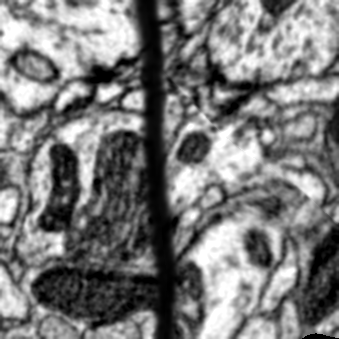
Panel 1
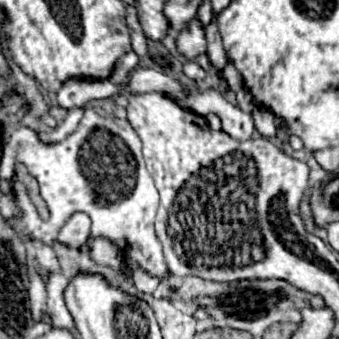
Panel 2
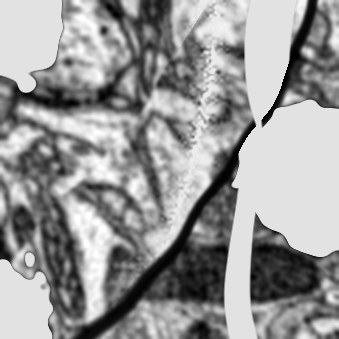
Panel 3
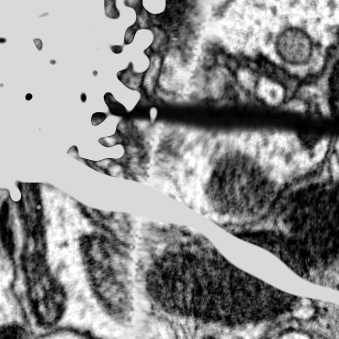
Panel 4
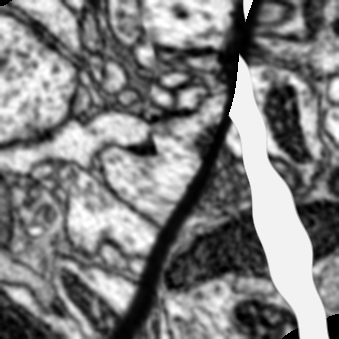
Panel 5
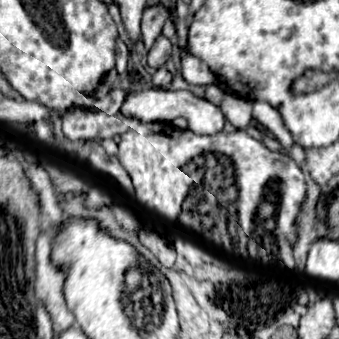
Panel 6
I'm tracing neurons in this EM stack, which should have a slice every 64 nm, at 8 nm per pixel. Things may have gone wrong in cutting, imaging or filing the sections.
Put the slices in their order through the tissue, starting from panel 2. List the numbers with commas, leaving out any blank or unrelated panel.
2, 6, 1, 5, 3, 4

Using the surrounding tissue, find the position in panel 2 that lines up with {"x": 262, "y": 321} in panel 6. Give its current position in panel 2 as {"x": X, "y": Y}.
{"x": 251, "y": 319}

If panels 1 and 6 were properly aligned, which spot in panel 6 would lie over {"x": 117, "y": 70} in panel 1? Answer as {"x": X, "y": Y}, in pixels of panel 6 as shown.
{"x": 226, "y": 82}

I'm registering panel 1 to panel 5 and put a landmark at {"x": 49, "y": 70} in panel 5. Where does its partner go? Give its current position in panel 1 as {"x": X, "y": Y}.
{"x": 237, "y": 21}

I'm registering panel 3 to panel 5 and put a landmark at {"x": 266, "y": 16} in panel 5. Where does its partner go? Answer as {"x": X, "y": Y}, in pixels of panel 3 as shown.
{"x": 326, "y": 61}

